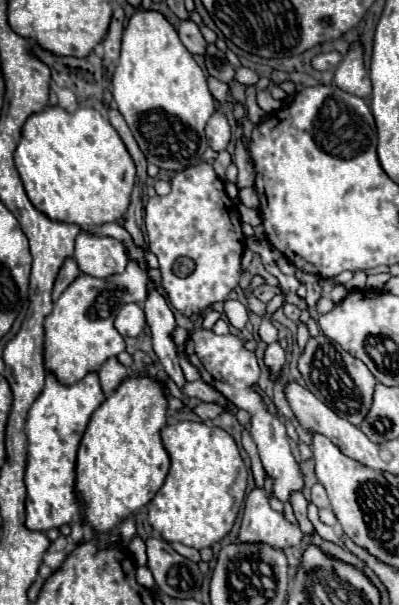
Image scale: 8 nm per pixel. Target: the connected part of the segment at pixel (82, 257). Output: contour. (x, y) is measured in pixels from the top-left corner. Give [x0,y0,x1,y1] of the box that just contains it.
[74,230,128,278]

